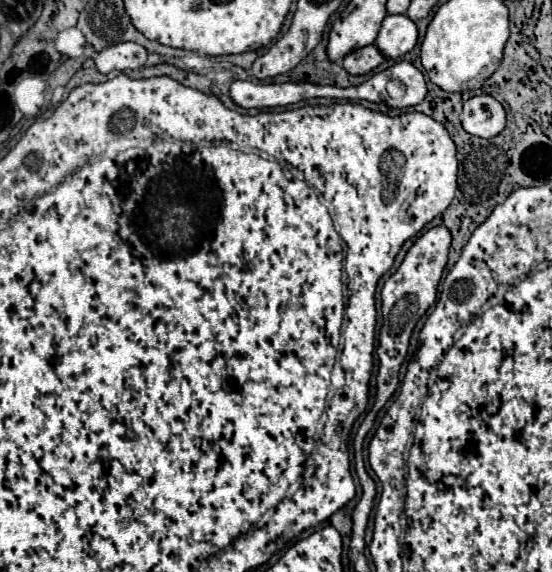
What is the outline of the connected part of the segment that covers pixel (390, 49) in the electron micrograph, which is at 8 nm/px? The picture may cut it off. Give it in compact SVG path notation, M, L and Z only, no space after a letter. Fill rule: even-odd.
M385 16L375 46L385 58L401 58L403 54L411 52L417 44L417 26L405 16Z

